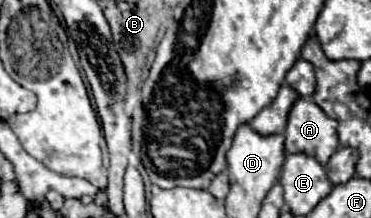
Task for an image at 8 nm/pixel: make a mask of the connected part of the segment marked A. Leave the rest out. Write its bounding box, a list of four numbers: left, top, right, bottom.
[285,98,339,166]

